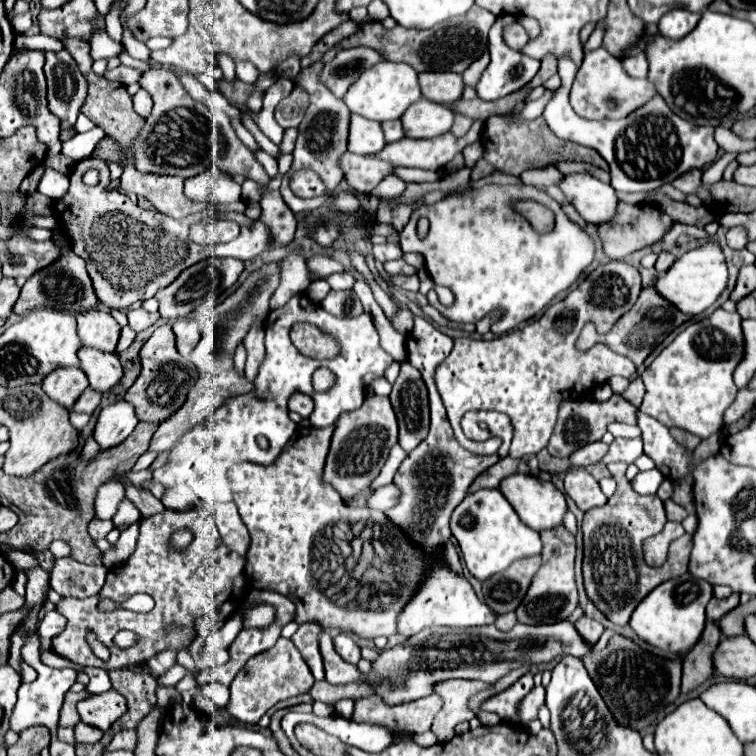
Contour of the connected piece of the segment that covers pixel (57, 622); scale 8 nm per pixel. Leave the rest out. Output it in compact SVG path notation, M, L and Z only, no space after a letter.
M56 609L50 611L50 613L46 613L46 617L42 619L42 623L38 625L40 639L52 639L52 637L56 637L60 631L64 631L66 623L68 623L68 619L62 613L58 613Z

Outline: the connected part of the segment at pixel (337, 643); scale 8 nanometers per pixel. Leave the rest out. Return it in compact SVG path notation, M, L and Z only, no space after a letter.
M340 633L338 637L334 637L334 647L344 661L348 661L348 663L360 661L360 647L356 645L356 641L348 633Z

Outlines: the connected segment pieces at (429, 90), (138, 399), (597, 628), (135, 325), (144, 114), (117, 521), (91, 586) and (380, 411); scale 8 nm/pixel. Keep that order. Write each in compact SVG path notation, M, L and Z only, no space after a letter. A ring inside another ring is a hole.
M430 71L420 73L420 89L426 99L450 107L462 97L464 81L462 75L452 71Z
M160 325L152 337L146 341L146 345L140 351L142 359L142 371L136 379L136 383L126 391L126 401L134 405L138 421L144 423L162 423L168 417L172 417L188 397L188 391L198 379L196 365L192 365L188 359L184 359L176 349L174 331L170 325Z
M582 615L582 617L574 623L574 627L580 631L580 635L584 635L584 639L588 639L590 645L594 645L594 643L600 639L602 631L604 631L604 625L602 625L602 623L598 623L598 621L594 621L594 619L586 617L586 615Z
M130 307L130 309L126 311L126 315L128 315L128 327L134 329L136 333L148 329L148 327L154 325L156 319L158 319L156 313L146 313L144 309L138 309L138 307Z
M140 89L132 99L134 99L134 111L136 111L142 119L148 119L148 113L150 113L150 109L152 109L152 99L150 99L148 91Z
M124 499L124 501L118 505L118 511L114 513L112 523L114 523L114 527L120 527L120 525L128 525L128 523L138 521L138 519L140 519L138 509L136 509L130 501L126 501L126 499Z
M62 557L54 561L50 573L50 587L62 597L84 599L100 593L106 573L106 567L90 567L78 563L72 557Z
M372 395L364 399L364 405L360 409L340 415L338 425L334 427L332 445L324 469L324 481L332 483L336 491L340 491L344 501L352 499L362 491L368 491L370 483L378 477L390 449L396 443L398 443L398 423L388 397Z

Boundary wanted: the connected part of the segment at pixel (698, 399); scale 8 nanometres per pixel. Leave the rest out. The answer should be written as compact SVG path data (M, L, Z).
M716 309L710 317L688 325L668 351L662 351L650 367L642 373L646 395L640 405L642 413L656 417L668 427L680 427L706 439L724 425L724 411L736 399L736 385L732 373L744 359L744 331L742 317Z

